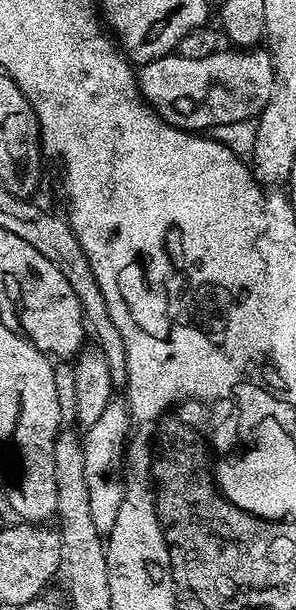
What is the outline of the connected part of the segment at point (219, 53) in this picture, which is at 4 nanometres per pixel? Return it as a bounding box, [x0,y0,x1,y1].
[137,48,273,132]

